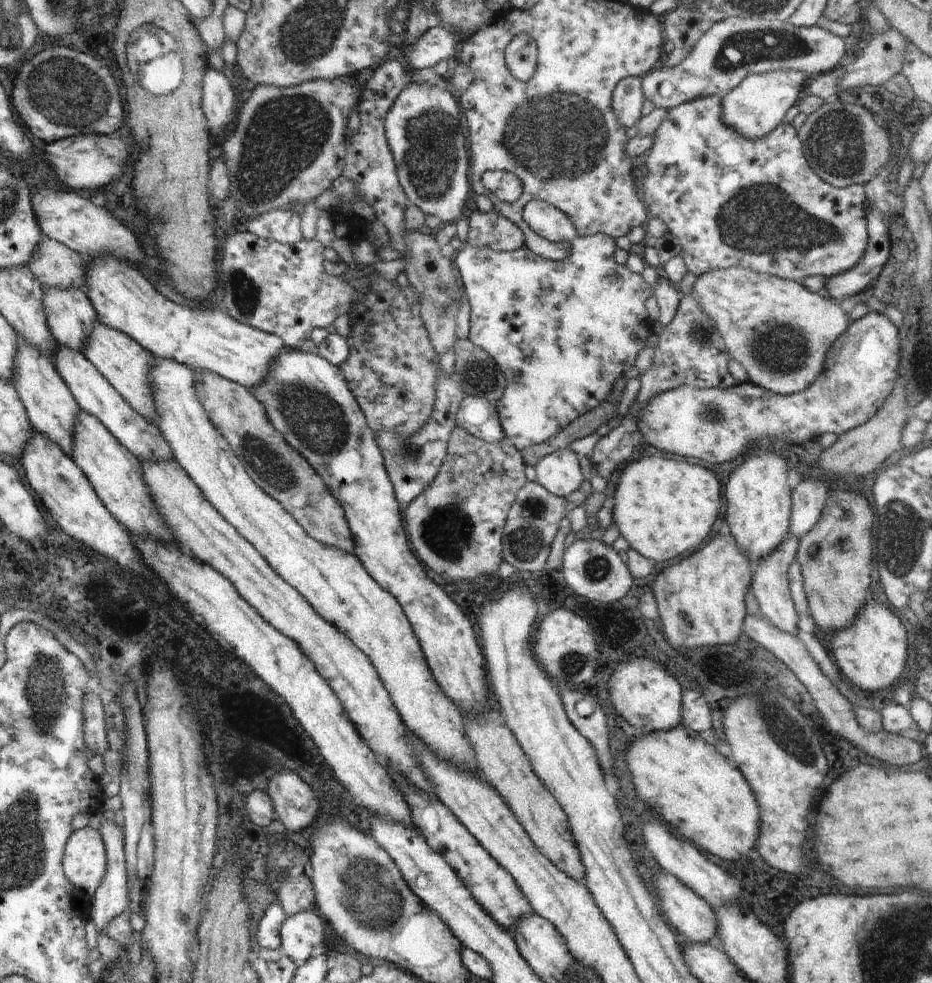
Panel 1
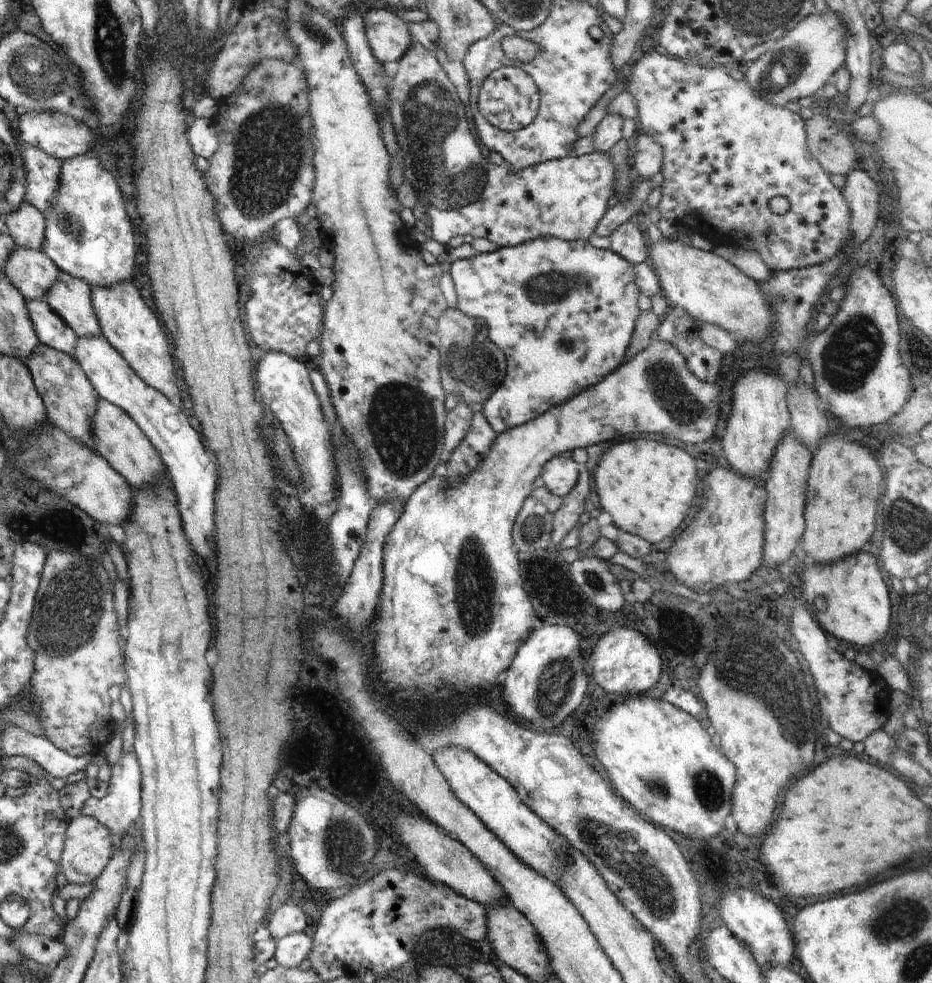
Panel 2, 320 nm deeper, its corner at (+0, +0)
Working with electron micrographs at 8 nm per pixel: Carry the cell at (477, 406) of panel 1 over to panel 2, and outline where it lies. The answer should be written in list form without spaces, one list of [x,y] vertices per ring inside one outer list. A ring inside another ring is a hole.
[[[460,401],[456,408],[447,412],[444,427],[444,442],[447,454],[454,452],[454,449],[466,438],[466,433],[470,432],[472,416],[474,416],[474,412],[464,401]]]

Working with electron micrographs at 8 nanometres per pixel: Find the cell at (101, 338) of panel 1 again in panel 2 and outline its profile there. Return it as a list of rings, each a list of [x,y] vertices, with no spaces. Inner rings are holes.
[[[60,270],[54,288],[46,292],[45,301],[77,338],[104,338],[98,316],[92,306],[92,290],[86,282],[74,279],[74,276]]]

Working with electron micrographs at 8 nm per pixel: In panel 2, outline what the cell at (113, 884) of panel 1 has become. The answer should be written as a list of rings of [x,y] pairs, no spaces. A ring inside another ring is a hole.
[[[122,751],[122,756],[118,758],[118,762],[112,766],[112,776],[108,783],[108,792],[102,799],[88,798],[82,806],[83,815],[90,816],[98,823],[104,824],[112,836],[112,852],[118,850],[118,846],[122,844],[122,838],[128,834],[129,829],[135,822],[138,822],[141,816],[142,800],[141,800],[141,770],[138,760],[134,753]]]

